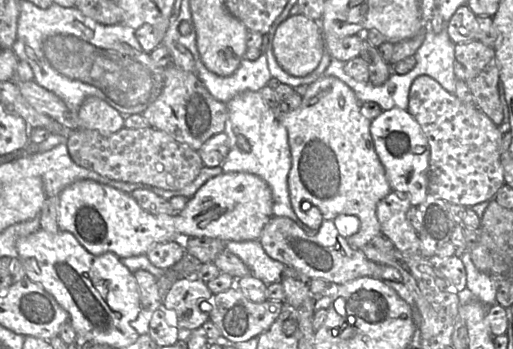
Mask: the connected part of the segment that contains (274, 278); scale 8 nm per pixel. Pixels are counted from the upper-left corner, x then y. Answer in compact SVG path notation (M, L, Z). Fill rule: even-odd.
M259 240L225 242L226 249L239 257L249 268L251 275L263 281L266 285L281 282L285 264L271 258L261 246Z

